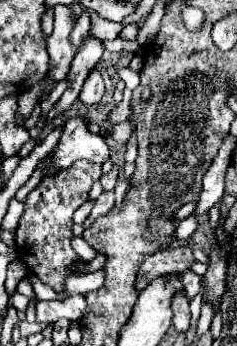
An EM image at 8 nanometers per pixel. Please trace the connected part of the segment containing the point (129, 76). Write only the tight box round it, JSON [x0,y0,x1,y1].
[118,68,140,90]

